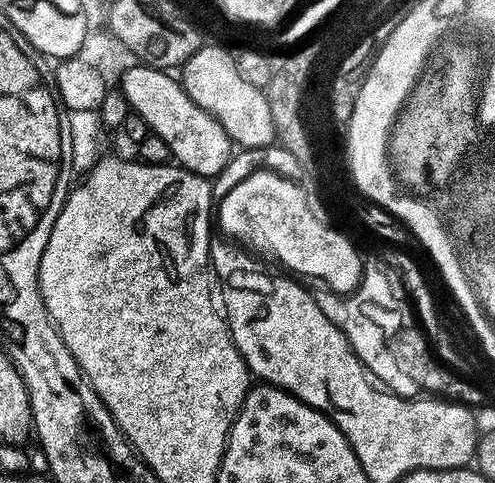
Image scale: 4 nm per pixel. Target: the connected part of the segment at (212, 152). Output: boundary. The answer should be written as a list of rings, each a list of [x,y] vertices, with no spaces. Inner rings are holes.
[[[139,63],[122,74],[118,88],[128,100],[129,110],[138,114],[151,132],[166,139],[175,164],[199,177],[213,179],[233,160],[234,143],[226,135],[222,123],[198,107],[198,103],[186,95],[183,84],[172,77],[175,76],[171,72]]]

